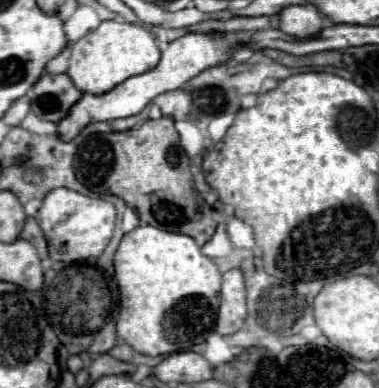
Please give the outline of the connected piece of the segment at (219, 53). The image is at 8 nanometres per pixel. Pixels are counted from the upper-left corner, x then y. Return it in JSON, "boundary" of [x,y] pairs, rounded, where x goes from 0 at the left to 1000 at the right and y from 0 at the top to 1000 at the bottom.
{"boundary":[[[496,82],[475,98],[464,98],[459,108],[443,113],[443,124],[427,134],[427,149],[417,160],[417,170],[406,180],[391,180],[385,191],[364,191],[338,201],[332,211],[311,216],[301,232],[248,247],[248,242],[222,242],[216,258],[185,284],[179,304],[169,304],[153,320],[153,345],[169,361],[195,356],[216,330],[227,330],[237,314],[259,314],[259,309],[306,309],[306,304],[338,304],[354,299],[364,289],[375,289],[412,247],[449,237],[449,232],[470,232],[480,227],[496,206],[507,206],[512,196],[522,196],[528,186],[565,175],[565,170],[586,170],[602,155],[617,149],[617,139],[644,119],[639,103],[607,98],[602,88],[586,82]]]}

